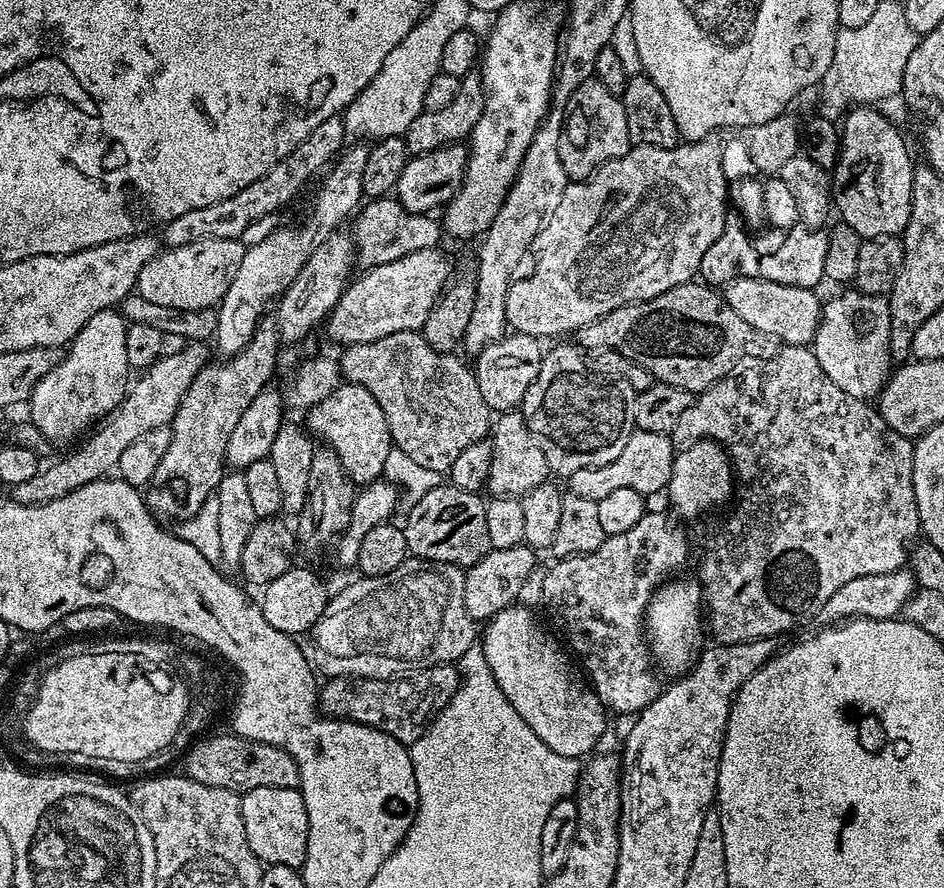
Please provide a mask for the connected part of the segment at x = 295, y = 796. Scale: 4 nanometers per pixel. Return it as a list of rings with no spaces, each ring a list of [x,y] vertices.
[[[259,788],[243,793],[242,826],[246,826],[246,842],[260,859],[261,865],[277,864],[300,870],[304,867],[308,845],[306,802],[299,788]]]

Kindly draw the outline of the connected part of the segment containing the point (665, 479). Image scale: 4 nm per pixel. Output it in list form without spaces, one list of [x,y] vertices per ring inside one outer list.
[[[637,430],[630,434],[626,450],[606,466],[594,466],[586,470],[574,470],[566,478],[567,491],[580,498],[598,501],[606,498],[614,490],[638,490],[645,498],[652,498],[655,492],[663,493],[672,477],[672,467],[677,449],[672,443],[671,435],[650,430]]]

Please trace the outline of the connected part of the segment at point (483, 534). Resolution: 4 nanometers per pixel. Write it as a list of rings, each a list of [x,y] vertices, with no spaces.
[[[451,482],[430,490],[417,504],[407,509],[408,521],[402,527],[409,553],[418,560],[457,564],[465,570],[476,564],[493,546],[486,531],[485,501],[474,492],[455,488]]]

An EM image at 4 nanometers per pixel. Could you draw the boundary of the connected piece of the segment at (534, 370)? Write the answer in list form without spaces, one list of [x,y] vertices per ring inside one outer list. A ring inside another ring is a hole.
[[[512,332],[475,354],[474,371],[478,390],[482,390],[482,398],[486,398],[486,406],[493,413],[510,412],[523,405],[526,390],[530,390],[530,382],[538,378],[538,370],[542,366],[545,349],[540,348],[540,344],[541,341],[535,336]]]

